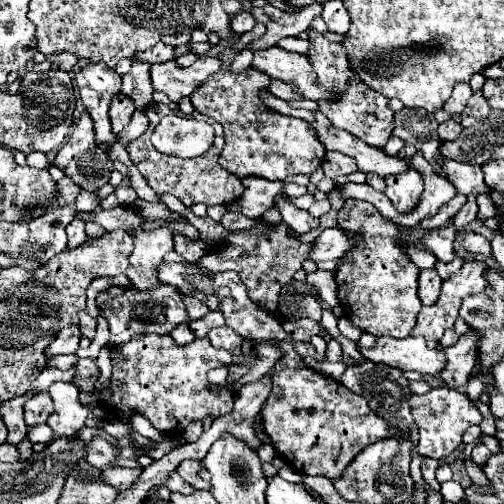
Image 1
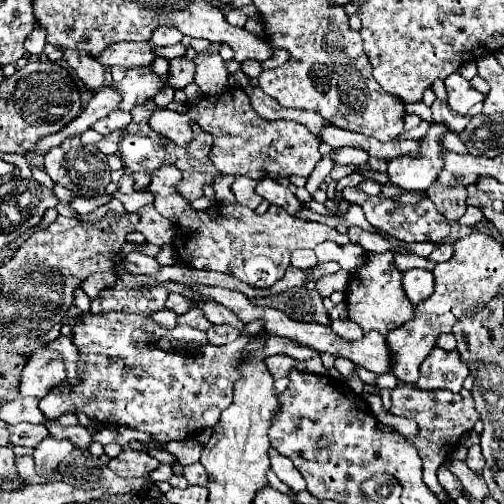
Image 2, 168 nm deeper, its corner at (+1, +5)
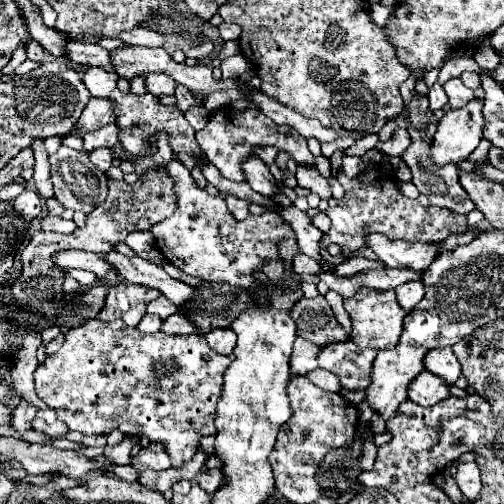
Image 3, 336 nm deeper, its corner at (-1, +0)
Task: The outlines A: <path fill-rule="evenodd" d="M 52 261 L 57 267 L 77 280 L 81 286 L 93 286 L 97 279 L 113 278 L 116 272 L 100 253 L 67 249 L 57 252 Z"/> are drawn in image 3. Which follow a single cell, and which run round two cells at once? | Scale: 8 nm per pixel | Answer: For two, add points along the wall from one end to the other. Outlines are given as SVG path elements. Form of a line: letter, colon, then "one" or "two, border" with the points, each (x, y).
A: two, border (64, 271), (79, 267), (87, 269), (97, 278)

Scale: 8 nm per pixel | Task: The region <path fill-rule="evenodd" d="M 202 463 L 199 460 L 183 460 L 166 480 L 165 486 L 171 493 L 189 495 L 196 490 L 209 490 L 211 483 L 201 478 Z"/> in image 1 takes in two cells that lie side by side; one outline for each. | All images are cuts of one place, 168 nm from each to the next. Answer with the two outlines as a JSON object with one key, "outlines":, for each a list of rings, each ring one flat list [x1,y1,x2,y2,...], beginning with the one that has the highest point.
{"outlines":[[[183,460,175,470,192,489,209,490,211,483,201,478,202,463,199,460]],[[175,471,172,473,172,475,170,475,170,478,166,480,165,486,171,493,189,495,191,492,193,492,191,486,189,486,188,483,185,483,185,480]]]}

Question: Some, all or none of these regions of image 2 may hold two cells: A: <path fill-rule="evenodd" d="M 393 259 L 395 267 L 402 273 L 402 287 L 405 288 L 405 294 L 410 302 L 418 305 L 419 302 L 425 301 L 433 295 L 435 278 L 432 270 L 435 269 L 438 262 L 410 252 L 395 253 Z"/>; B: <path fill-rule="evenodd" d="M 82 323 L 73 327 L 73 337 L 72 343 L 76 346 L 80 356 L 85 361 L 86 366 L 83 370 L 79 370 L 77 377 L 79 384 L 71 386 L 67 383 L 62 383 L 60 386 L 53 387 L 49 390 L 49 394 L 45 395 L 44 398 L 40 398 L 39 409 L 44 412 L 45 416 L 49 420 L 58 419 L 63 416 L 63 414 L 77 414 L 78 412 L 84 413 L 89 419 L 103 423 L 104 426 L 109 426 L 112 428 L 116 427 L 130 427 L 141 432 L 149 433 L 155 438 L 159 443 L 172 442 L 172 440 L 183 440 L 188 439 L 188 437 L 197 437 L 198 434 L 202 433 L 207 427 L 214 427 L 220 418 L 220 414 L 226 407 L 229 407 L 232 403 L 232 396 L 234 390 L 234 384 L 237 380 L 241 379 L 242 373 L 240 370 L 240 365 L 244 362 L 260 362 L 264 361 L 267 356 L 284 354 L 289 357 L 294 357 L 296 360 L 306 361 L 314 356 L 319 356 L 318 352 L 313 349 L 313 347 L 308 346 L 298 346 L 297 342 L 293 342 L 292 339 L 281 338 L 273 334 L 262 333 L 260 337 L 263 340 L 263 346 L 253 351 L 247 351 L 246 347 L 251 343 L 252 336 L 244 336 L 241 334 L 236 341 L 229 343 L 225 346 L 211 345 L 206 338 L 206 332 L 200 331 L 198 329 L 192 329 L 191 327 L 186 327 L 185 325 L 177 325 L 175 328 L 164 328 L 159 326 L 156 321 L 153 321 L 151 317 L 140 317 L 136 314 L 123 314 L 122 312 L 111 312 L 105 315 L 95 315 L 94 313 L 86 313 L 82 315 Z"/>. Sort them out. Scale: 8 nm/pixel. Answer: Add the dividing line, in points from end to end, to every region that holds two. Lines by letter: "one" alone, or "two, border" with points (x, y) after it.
A: two, border (431, 271), (417, 267), (409, 268), (402, 273)
B: one

